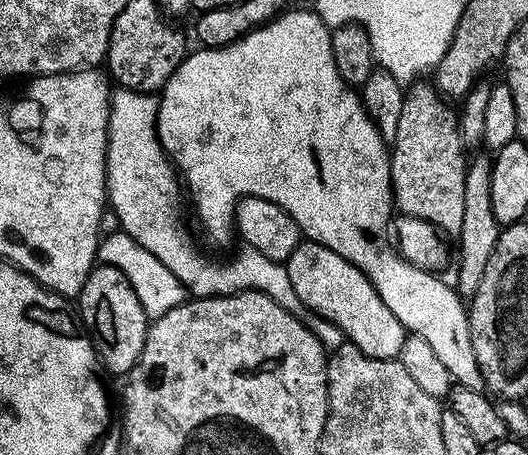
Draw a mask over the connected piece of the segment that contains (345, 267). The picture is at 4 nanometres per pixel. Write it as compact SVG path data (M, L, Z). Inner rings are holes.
M302 241L285 261L300 305L343 331L344 337L371 358L398 359L407 335L366 276L323 242Z

